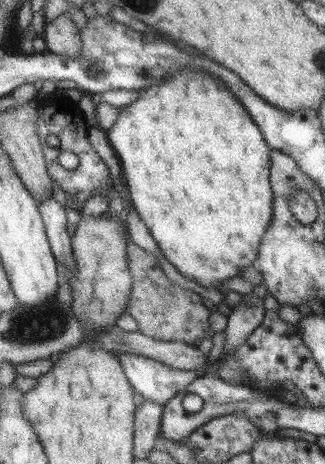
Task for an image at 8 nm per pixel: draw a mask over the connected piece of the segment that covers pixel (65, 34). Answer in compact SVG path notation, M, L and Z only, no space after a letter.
M59 16L51 23L46 23L42 37L49 52L66 58L76 58L80 56L83 44L81 31L70 18Z

